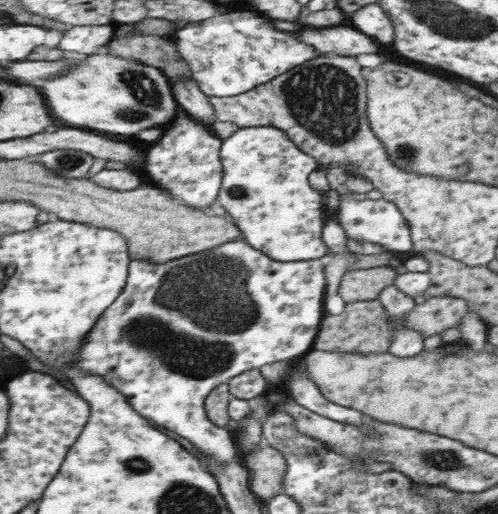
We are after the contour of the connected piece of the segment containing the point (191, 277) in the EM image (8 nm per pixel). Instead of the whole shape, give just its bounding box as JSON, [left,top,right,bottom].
[75,240,326,464]

